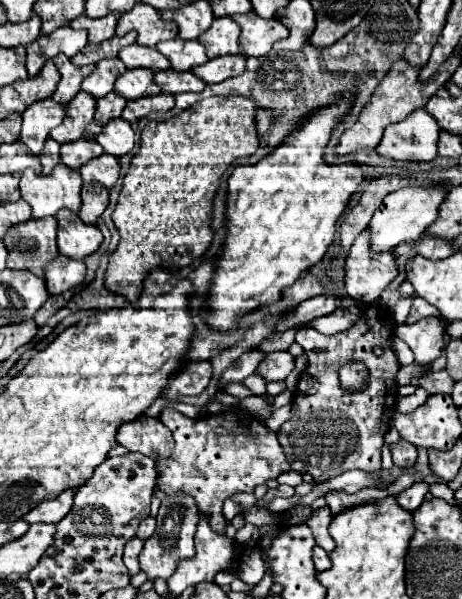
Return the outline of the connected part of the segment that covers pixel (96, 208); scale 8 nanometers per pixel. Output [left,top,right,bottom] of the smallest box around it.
[79,184,109,226]

